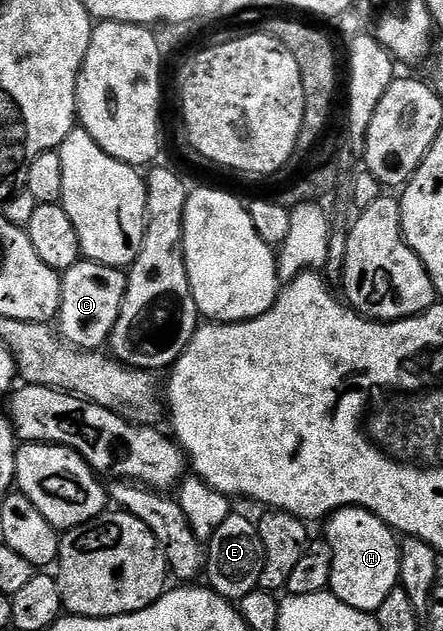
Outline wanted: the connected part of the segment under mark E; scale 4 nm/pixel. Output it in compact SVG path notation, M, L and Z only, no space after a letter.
M231 513L207 541L207 550L203 555L203 575L209 578L208 586L215 594L230 601L240 601L247 597L247 593L260 588L264 564L265 550L257 523L245 515Z

